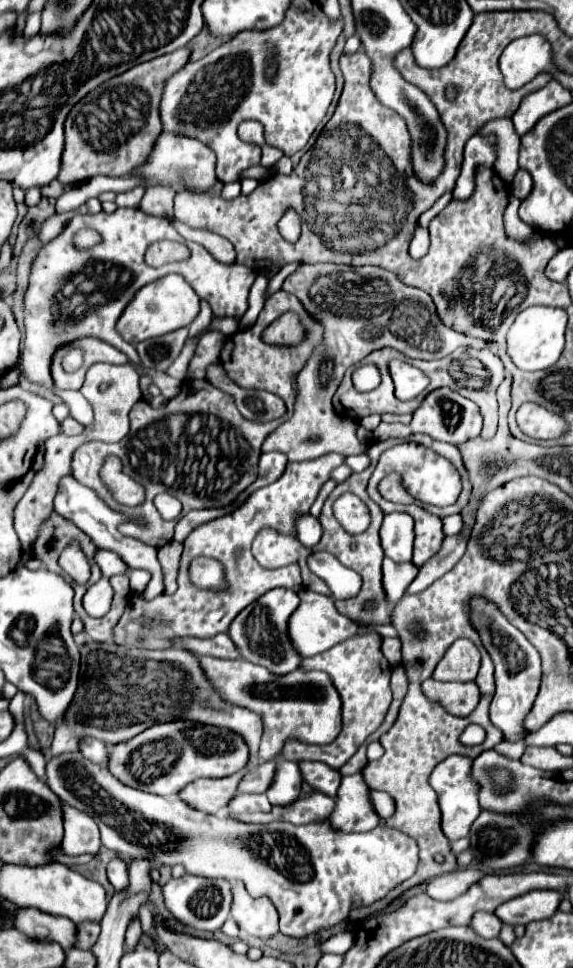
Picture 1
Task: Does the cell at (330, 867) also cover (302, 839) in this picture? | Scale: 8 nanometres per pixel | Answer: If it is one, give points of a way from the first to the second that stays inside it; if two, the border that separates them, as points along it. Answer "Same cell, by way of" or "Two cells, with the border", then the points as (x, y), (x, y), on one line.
Same cell, by way of (325, 854)

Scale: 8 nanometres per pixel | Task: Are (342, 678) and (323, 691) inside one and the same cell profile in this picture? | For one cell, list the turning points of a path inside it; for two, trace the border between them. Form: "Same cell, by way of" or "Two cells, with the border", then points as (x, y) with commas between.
Two cells, with the border (342, 726), (341, 699), (335, 685), (332, 683), (331, 677), (326, 672), (303, 672), (299, 668)

